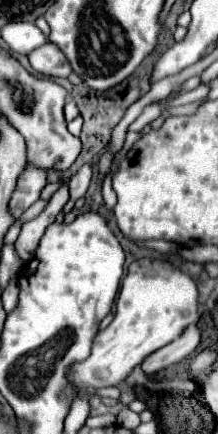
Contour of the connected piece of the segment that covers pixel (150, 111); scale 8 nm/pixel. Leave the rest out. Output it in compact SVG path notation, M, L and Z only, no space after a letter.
M155 103L155 105L145 107L145 111L129 125L129 131L141 131L147 123L155 121L157 117L161 117L161 113L163 113L163 105L161 103Z

